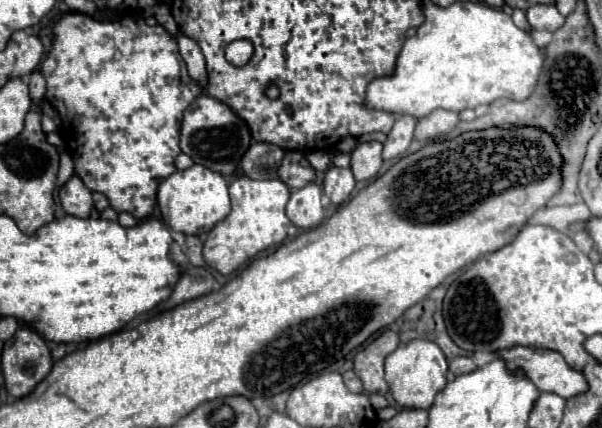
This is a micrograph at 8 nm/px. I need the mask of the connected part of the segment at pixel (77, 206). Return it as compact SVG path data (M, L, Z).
M73 175L59 191L59 199L63 209L69 215L75 217L89 217L91 207L93 207L93 199L91 199L91 191L83 185L79 175Z

